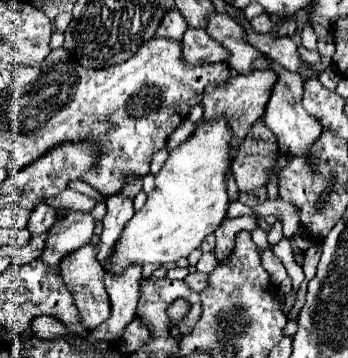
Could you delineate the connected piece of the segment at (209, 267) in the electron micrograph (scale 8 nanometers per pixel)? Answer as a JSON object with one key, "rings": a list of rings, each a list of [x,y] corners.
{"rings":[[[214,250],[212,252],[206,252],[206,254],[202,254],[202,258],[198,260],[198,264],[196,264],[196,268],[200,270],[200,272],[206,272],[206,274],[210,274],[214,268],[216,268],[216,258],[214,258]]]}

